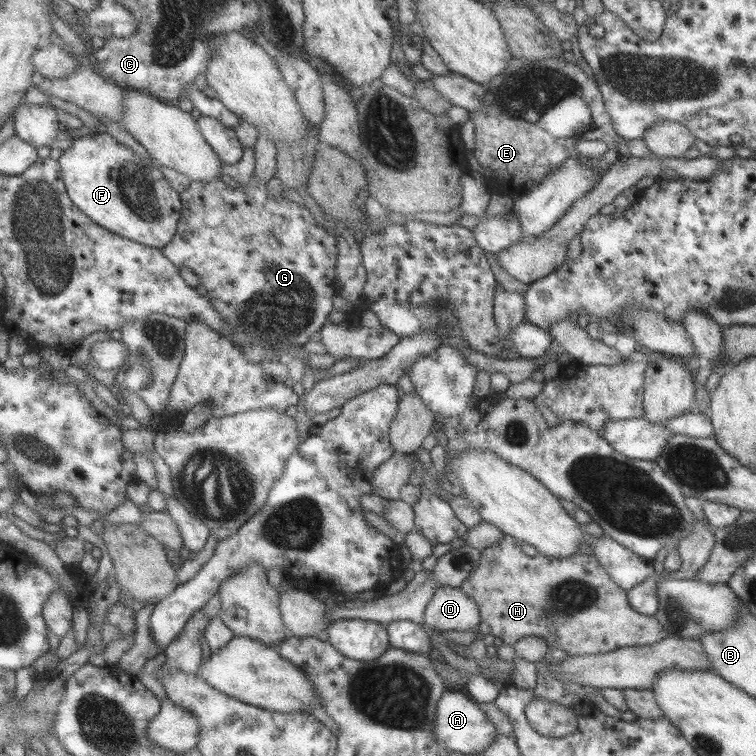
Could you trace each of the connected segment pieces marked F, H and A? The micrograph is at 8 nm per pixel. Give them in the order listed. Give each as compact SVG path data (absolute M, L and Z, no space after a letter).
M90 133L83 137L79 137L72 141L71 147L65 149L58 159L62 164L62 177L66 181L66 187L70 193L70 197L74 200L74 203L81 209L83 212L87 213L93 221L97 221L99 225L102 225L104 228L111 230L114 234L118 236L123 236L127 239L134 240L134 242L145 244L146 246L153 246L154 248L165 249L178 235L178 225L182 219L182 210L183 210L183 201L180 194L180 189L177 186L169 184L169 180L165 178L165 174L161 172L159 167L155 166L154 160L152 158L143 158L141 154L137 154L133 148L129 148L127 144L119 142L115 136L105 133Z
M503 535L501 542L483 549L483 559L460 586L477 604L480 622L489 625L490 633L501 638L502 644L512 645L524 636L533 635L541 637L548 648L559 648L567 655L594 655L623 647L650 645L667 635L655 615L645 615L631 609L626 591L611 581L592 554L550 557L536 552L533 556L527 556L521 551L522 544L512 536Z
M445 689L436 702L432 740L447 751L461 754L481 753L498 736L490 720L461 689Z

